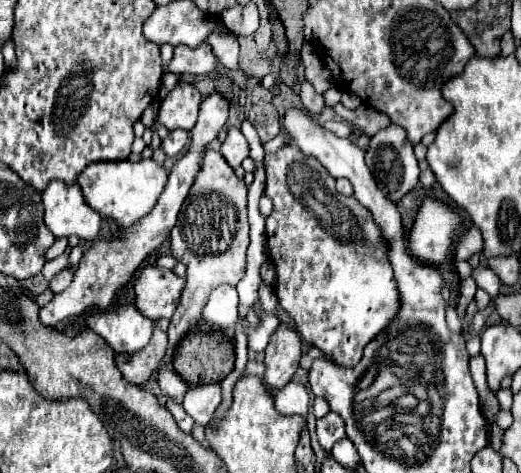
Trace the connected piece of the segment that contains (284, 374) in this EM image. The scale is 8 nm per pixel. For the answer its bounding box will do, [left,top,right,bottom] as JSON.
[265,324,301,390]

